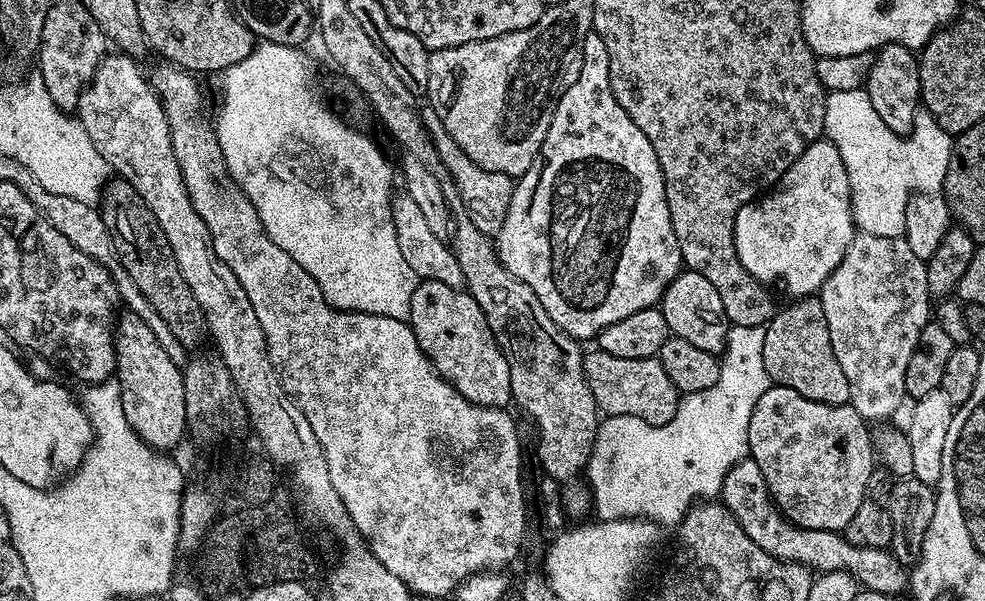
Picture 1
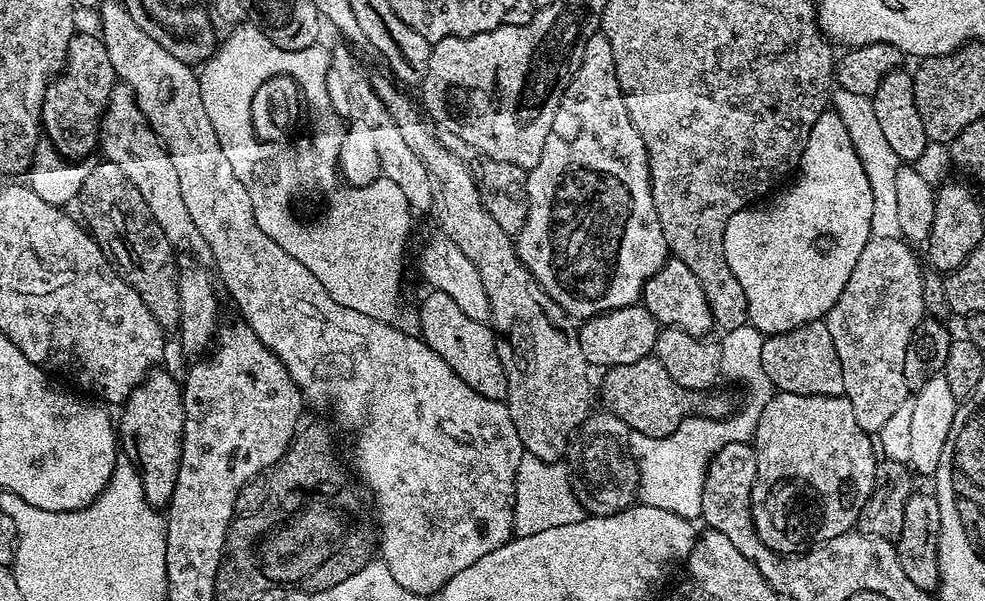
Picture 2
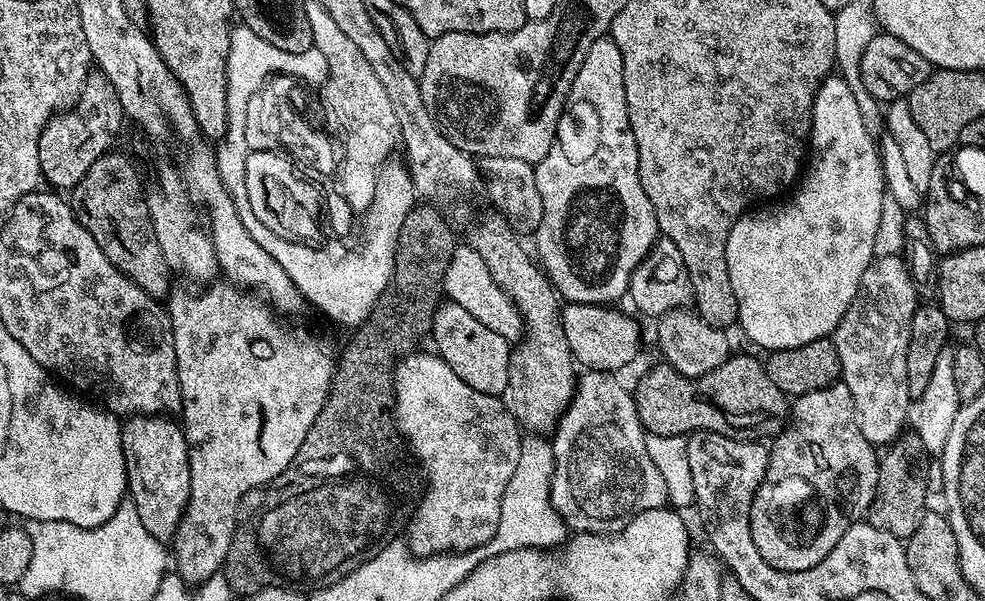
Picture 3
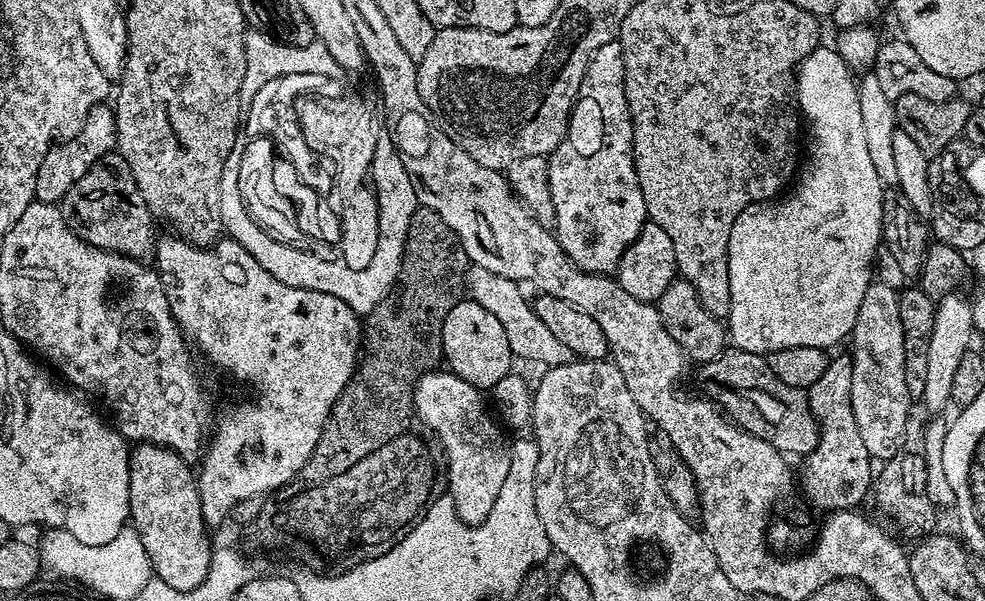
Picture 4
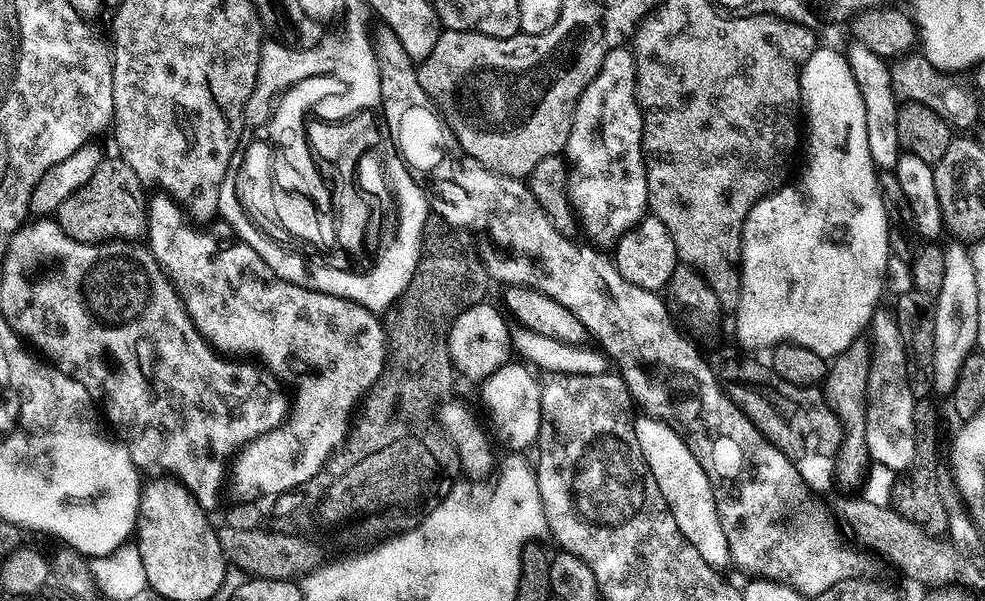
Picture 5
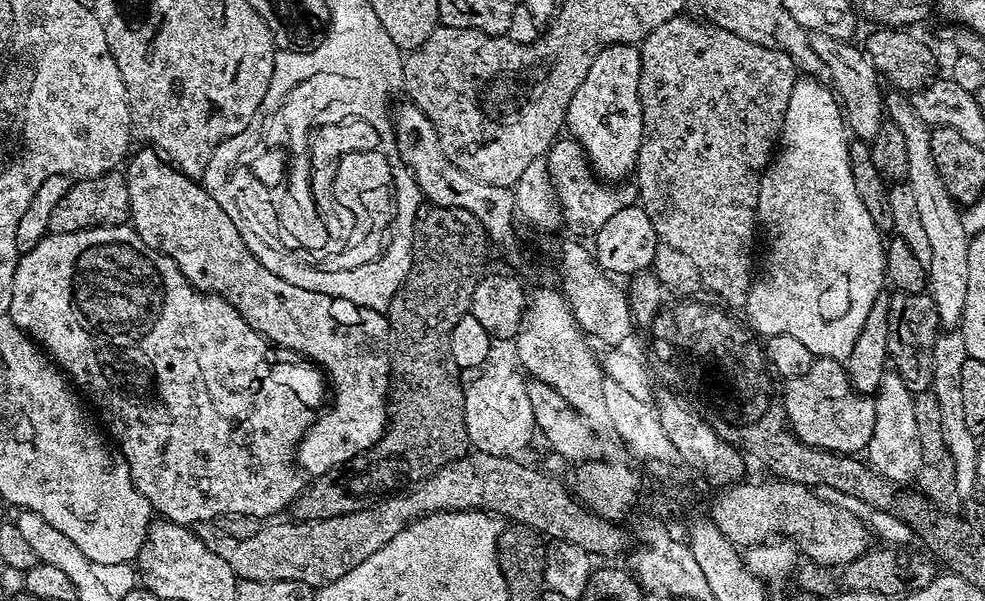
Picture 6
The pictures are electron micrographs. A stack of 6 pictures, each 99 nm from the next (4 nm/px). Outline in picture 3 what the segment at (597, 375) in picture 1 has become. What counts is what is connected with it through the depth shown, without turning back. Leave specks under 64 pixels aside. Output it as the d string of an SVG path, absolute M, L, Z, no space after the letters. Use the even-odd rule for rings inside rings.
M729 355L726 362L722 362L722 366L718 366L714 370L710 370L710 374L702 374L701 376L683 376L678 374L678 370L674 370L670 365L663 362L657 363L657 368L652 368L640 380L640 385L634 388L636 398L636 409L638 410L638 418L642 422L645 433L654 436L684 436L685 434L695 434L698 432L717 432L720 436L730 436L733 438L743 438L745 441L759 441L761 438L775 438L784 431L790 419L790 400L785 396L782 390L778 390L778 386L774 386L774 381L770 379L767 367L763 363L760 364L752 356L736 356Z

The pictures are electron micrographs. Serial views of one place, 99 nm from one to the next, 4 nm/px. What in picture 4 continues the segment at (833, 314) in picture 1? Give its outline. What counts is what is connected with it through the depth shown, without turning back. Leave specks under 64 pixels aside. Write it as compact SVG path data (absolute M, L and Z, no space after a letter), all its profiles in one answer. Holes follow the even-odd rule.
M879 282L869 284L850 337L850 402L854 410L854 422L858 422L858 434L862 434L862 443L866 445L869 457L876 462L887 462L901 451L910 407L906 390L902 314L898 314L899 301L900 292L897 289Z

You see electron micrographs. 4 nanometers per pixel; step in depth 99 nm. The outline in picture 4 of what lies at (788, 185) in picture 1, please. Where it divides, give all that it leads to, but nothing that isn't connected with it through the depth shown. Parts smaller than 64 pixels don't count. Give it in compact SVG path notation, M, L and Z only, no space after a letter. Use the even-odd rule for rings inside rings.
M817 46L803 62L800 63L798 75L796 77L796 99L800 105L800 110L805 121L812 120L812 145L807 145L806 160L808 156L808 165L803 165L802 171L799 173L798 179L795 181L794 187L783 198L777 199L775 202L765 202L763 204L752 204L746 210L742 210L742 214L738 214L738 222L734 222L733 228L730 230L730 246L728 247L728 273L730 274L730 310L726 317L726 332L730 337L731 343L737 348L746 350L747 352L758 352L767 354L770 352L777 352L778 350L786 350L794 346L814 346L815 348L822 348L825 350L832 350L835 344L840 344L851 337L854 330L854 322L858 318L858 310L862 306L862 298L866 298L866 290L869 284L874 280L874 265L876 262L876 252L882 247L882 233L884 231L884 214L886 211L886 203L884 204L884 192L886 192L885 185L881 184L878 178L878 170L874 170L874 162L870 158L870 153L866 147L866 130L862 126L862 106L860 105L860 89L854 77L854 72L849 68L846 61L839 55L835 47Z

